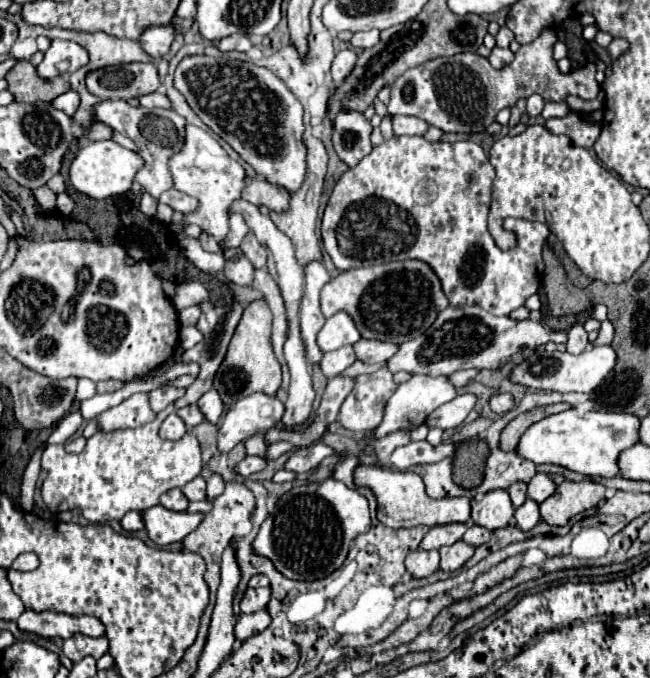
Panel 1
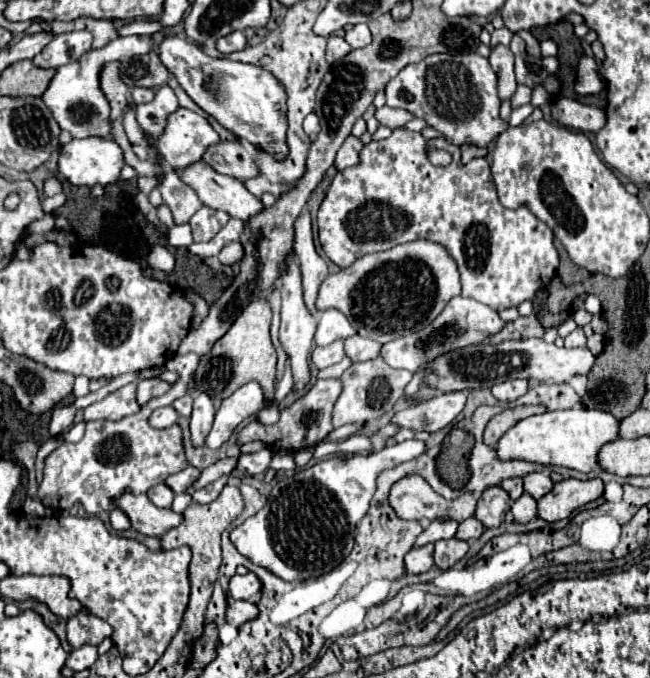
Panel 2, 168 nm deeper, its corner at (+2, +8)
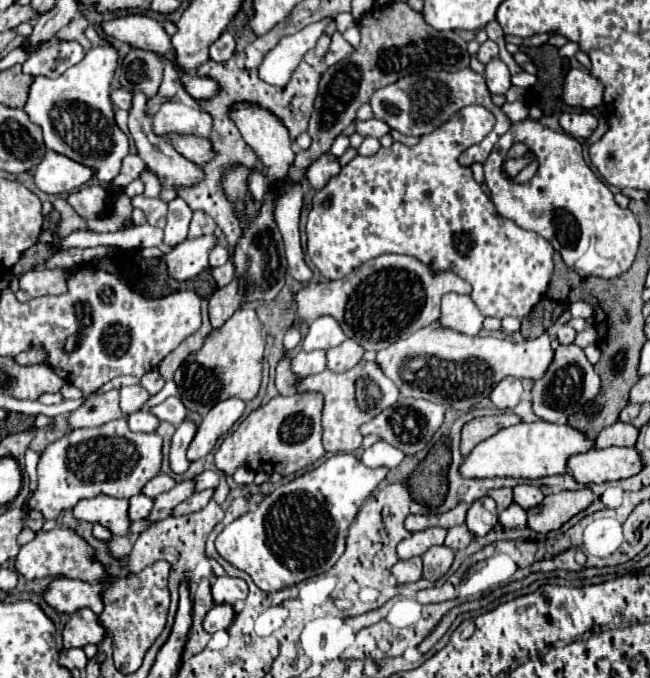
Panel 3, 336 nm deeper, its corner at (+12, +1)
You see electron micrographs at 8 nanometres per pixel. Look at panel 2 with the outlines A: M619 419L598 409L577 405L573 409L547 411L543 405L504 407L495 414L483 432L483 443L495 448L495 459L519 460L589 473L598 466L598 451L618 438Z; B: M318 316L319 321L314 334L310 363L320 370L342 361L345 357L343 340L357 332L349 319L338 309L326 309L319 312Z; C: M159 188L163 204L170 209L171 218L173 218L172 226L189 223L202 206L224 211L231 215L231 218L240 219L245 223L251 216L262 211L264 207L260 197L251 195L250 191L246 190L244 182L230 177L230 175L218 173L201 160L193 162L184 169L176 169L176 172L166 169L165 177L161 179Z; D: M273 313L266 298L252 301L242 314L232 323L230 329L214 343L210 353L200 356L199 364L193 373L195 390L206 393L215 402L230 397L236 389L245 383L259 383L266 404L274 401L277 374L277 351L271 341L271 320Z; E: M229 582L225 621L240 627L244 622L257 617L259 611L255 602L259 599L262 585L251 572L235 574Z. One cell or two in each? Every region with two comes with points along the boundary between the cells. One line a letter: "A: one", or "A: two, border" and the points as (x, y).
A: two, border (546, 411), (518, 420), (497, 441), (495, 447)
B: two, border (342, 340), (337, 339), (329, 344), (314, 345)
C: two, border (176, 172), (175, 174), (196, 193), (203, 205)
D: one
E: two, border (228, 599), (250, 599), (255, 601)

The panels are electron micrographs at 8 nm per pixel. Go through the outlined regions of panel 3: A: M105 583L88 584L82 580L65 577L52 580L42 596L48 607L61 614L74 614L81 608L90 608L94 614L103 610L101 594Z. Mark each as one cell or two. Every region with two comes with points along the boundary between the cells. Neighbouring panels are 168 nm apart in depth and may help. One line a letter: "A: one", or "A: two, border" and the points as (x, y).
A: one

